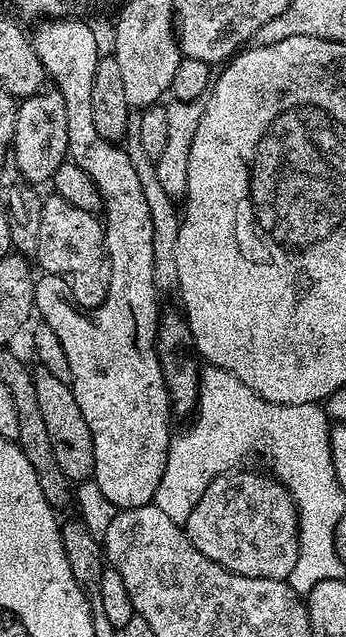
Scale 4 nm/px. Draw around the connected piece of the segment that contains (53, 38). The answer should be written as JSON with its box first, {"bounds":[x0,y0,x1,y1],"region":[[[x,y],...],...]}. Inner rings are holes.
{"bounds":[31,19,171,510],"region":[[[45,19],[40,22],[41,26],[38,27],[37,34],[34,32],[31,40],[35,51],[39,55],[39,59],[43,63],[48,80],[55,86],[57,93],[63,95],[63,107],[67,111],[69,157],[80,169],[87,171],[87,175],[91,175],[91,179],[97,184],[104,212],[106,214],[109,212],[111,220],[122,221],[125,224],[125,241],[117,241],[114,245],[112,242],[107,249],[109,259],[109,293],[105,296],[104,305],[97,305],[94,309],[88,311],[82,309],[73,300],[73,292],[68,283],[63,278],[56,277],[50,273],[36,278],[33,287],[33,303],[36,316],[42,322],[46,323],[47,326],[51,327],[51,330],[55,331],[60,343],[63,345],[64,354],[67,355],[68,366],[71,367],[71,375],[73,376],[71,384],[73,386],[73,394],[75,395],[75,403],[79,403],[79,411],[83,411],[83,419],[87,419],[87,427],[91,427],[91,439],[93,440],[93,450],[95,451],[95,467],[93,468],[92,480],[99,483],[99,491],[103,491],[103,495],[107,495],[107,499],[111,499],[114,507],[118,510],[123,510],[130,509],[131,507],[143,507],[154,500],[156,489],[159,487],[160,479],[163,478],[165,464],[167,463],[171,440],[171,432],[169,433],[171,410],[169,408],[169,392],[163,379],[163,367],[159,363],[159,355],[157,354],[157,323],[159,320],[157,297],[159,298],[159,290],[153,278],[155,275],[155,247],[153,246],[153,232],[151,231],[151,211],[147,207],[147,198],[143,196],[143,183],[139,183],[139,174],[135,172],[135,163],[131,163],[128,152],[120,144],[103,139],[103,135],[99,135],[98,129],[95,128],[91,104],[91,82],[95,80],[95,67],[99,60],[99,52],[97,53],[97,37],[93,34],[93,29],[88,25],[89,23],[85,19]]]}

